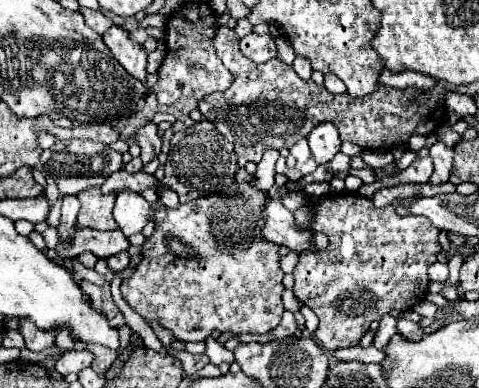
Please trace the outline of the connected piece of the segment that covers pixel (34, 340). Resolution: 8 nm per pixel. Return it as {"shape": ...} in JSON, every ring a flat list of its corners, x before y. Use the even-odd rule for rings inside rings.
{"shape":[[20,319,20,333,22,333,22,337,24,337,24,341,26,341,26,347,30,349,30,351,36,351,36,353,40,353,40,351,44,351,44,349,48,349,48,347,52,347,54,345,54,331,40,331,32,321,28,321,28,319]]}

